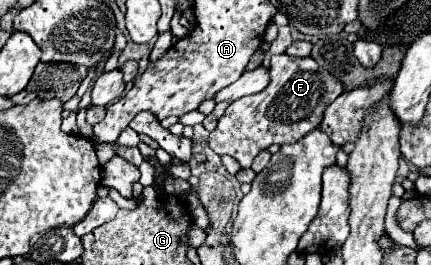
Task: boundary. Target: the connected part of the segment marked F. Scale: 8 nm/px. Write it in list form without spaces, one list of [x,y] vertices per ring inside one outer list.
[[[274,55],[272,57],[272,65],[270,65],[270,83],[264,91],[256,93],[256,95],[248,95],[248,97],[240,97],[234,103],[230,103],[230,107],[226,109],[226,113],[220,117],[218,127],[210,133],[210,147],[214,153],[218,155],[230,155],[234,157],[242,167],[250,167],[254,157],[268,149],[270,145],[286,145],[286,143],[296,143],[300,141],[304,135],[308,135],[310,131],[314,131],[324,115],[324,109],[342,93],[342,85],[338,79],[330,77],[326,71],[320,71],[320,67],[314,63],[312,57],[290,57],[290,55]]]

